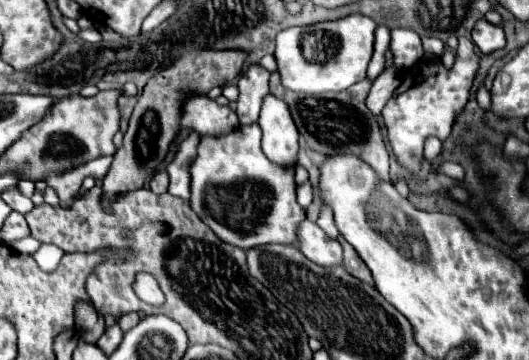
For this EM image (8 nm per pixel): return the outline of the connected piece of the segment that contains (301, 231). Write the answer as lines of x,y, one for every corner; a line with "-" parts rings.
304,220
302,226
298,226
298,250
318,266
342,264
340,244
336,240
330,240
324,230
310,220

